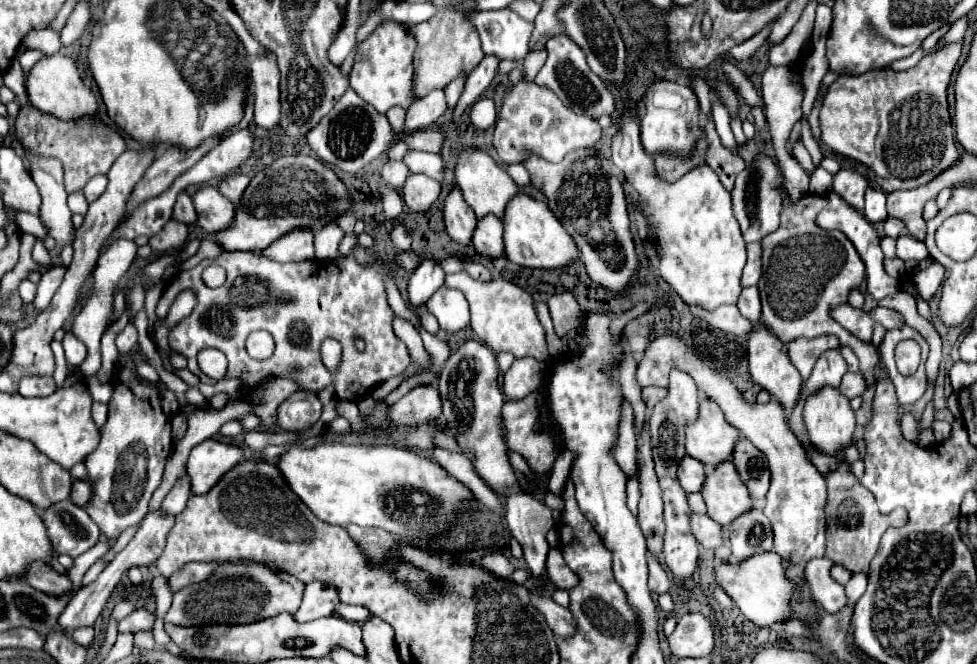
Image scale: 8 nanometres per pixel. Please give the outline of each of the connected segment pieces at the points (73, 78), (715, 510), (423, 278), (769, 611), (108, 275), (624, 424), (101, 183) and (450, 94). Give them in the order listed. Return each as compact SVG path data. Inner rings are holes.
M61 53L53 57L43 57L27 75L27 95L33 107L37 107L43 113L55 115L57 119L63 121L79 121L85 117L97 119L97 99L91 93L91 89L83 83L81 73L77 69L75 59L65 57Z
M731 461L717 467L707 467L703 499L707 503L707 515L723 527L737 519L737 515L753 509L749 489L739 479Z
M423 255L421 265L411 275L407 287L411 307L421 309L429 299L429 295L433 295L433 291L437 291L443 283L445 283L445 271L441 269L441 265L437 265L437 261L431 255Z
M775 551L749 557L741 565L721 563L715 567L715 575L717 575L719 585L731 595L731 599L735 601L739 611L759 627L771 627L775 623L793 619L791 599L793 599L795 591L805 589L805 583L795 583L795 581L787 579L781 557Z
M117 239L103 255L99 255L97 267L93 271L93 289L91 289L85 305L81 307L79 315L75 317L75 323L73 323L73 329L71 329L87 347L87 357L80 366L80 369L86 377L95 375L99 371L99 367L101 367L101 347L99 347L99 341L101 341L101 335L103 335L105 327L111 323L113 289L115 289L117 281L127 273L131 261L135 259L135 253L137 253L137 245L133 241Z
M623 399L621 401L617 441L613 447L613 457L615 457L617 465L633 477L637 477L635 453L637 453L637 427L635 427L635 417L633 417L633 407L627 399Z
M105 175L103 177L93 177L83 189L83 193L87 197L87 203L93 203L105 191L105 187L107 187L107 177Z
M455 79L451 81L447 87L445 87L445 95L447 95L447 103L449 103L449 109L453 109L463 93L463 85L465 85L465 79Z

